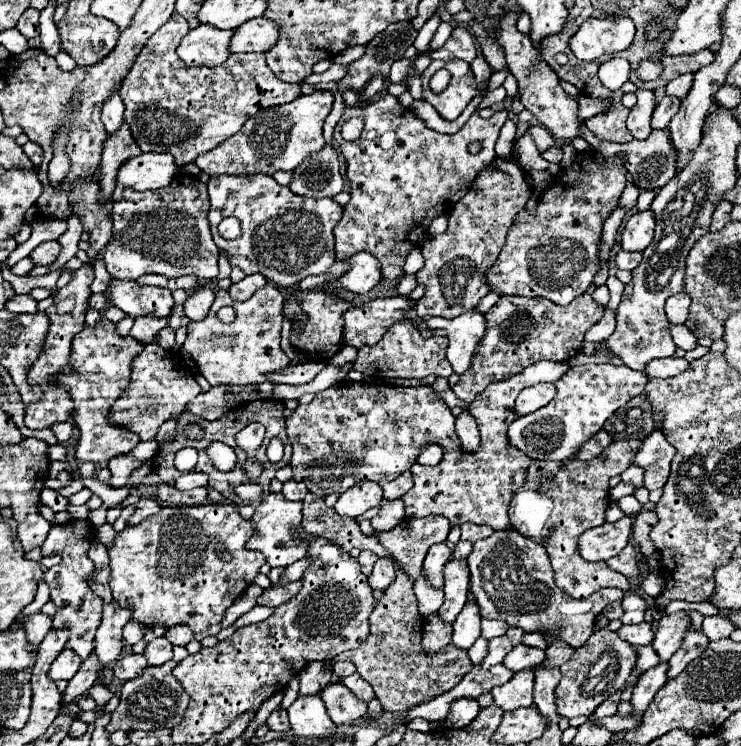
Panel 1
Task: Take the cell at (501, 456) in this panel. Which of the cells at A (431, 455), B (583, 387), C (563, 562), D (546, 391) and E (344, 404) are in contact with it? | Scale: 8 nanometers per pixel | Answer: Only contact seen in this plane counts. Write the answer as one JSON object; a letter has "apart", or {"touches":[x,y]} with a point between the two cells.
{"A":{"touches":[431,465]},"B":{"touches":[512,446]},"C":{"touches":[515,493]},"D":{"touches":[523,389]},"E":{"touches":[452,450]}}

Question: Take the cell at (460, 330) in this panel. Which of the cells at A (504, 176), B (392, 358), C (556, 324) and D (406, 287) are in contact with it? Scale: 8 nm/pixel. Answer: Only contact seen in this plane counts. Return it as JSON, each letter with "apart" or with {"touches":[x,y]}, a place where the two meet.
{"A":{"touches":[452,318]},"B":{"touches":[446,356]},"C":{"touches":[477,347]},"D":"apart"}

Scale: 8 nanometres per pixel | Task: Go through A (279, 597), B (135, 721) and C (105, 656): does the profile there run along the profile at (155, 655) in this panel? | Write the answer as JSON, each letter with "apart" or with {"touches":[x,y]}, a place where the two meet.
{"A":"apart","B":{"touches":[160,664]},"C":"apart"}

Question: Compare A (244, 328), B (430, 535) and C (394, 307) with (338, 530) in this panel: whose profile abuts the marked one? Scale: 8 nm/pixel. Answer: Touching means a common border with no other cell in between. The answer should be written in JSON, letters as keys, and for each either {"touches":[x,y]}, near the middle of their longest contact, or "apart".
{"A":"apart","B":{"touches":[378,539]},"C":"apart"}

